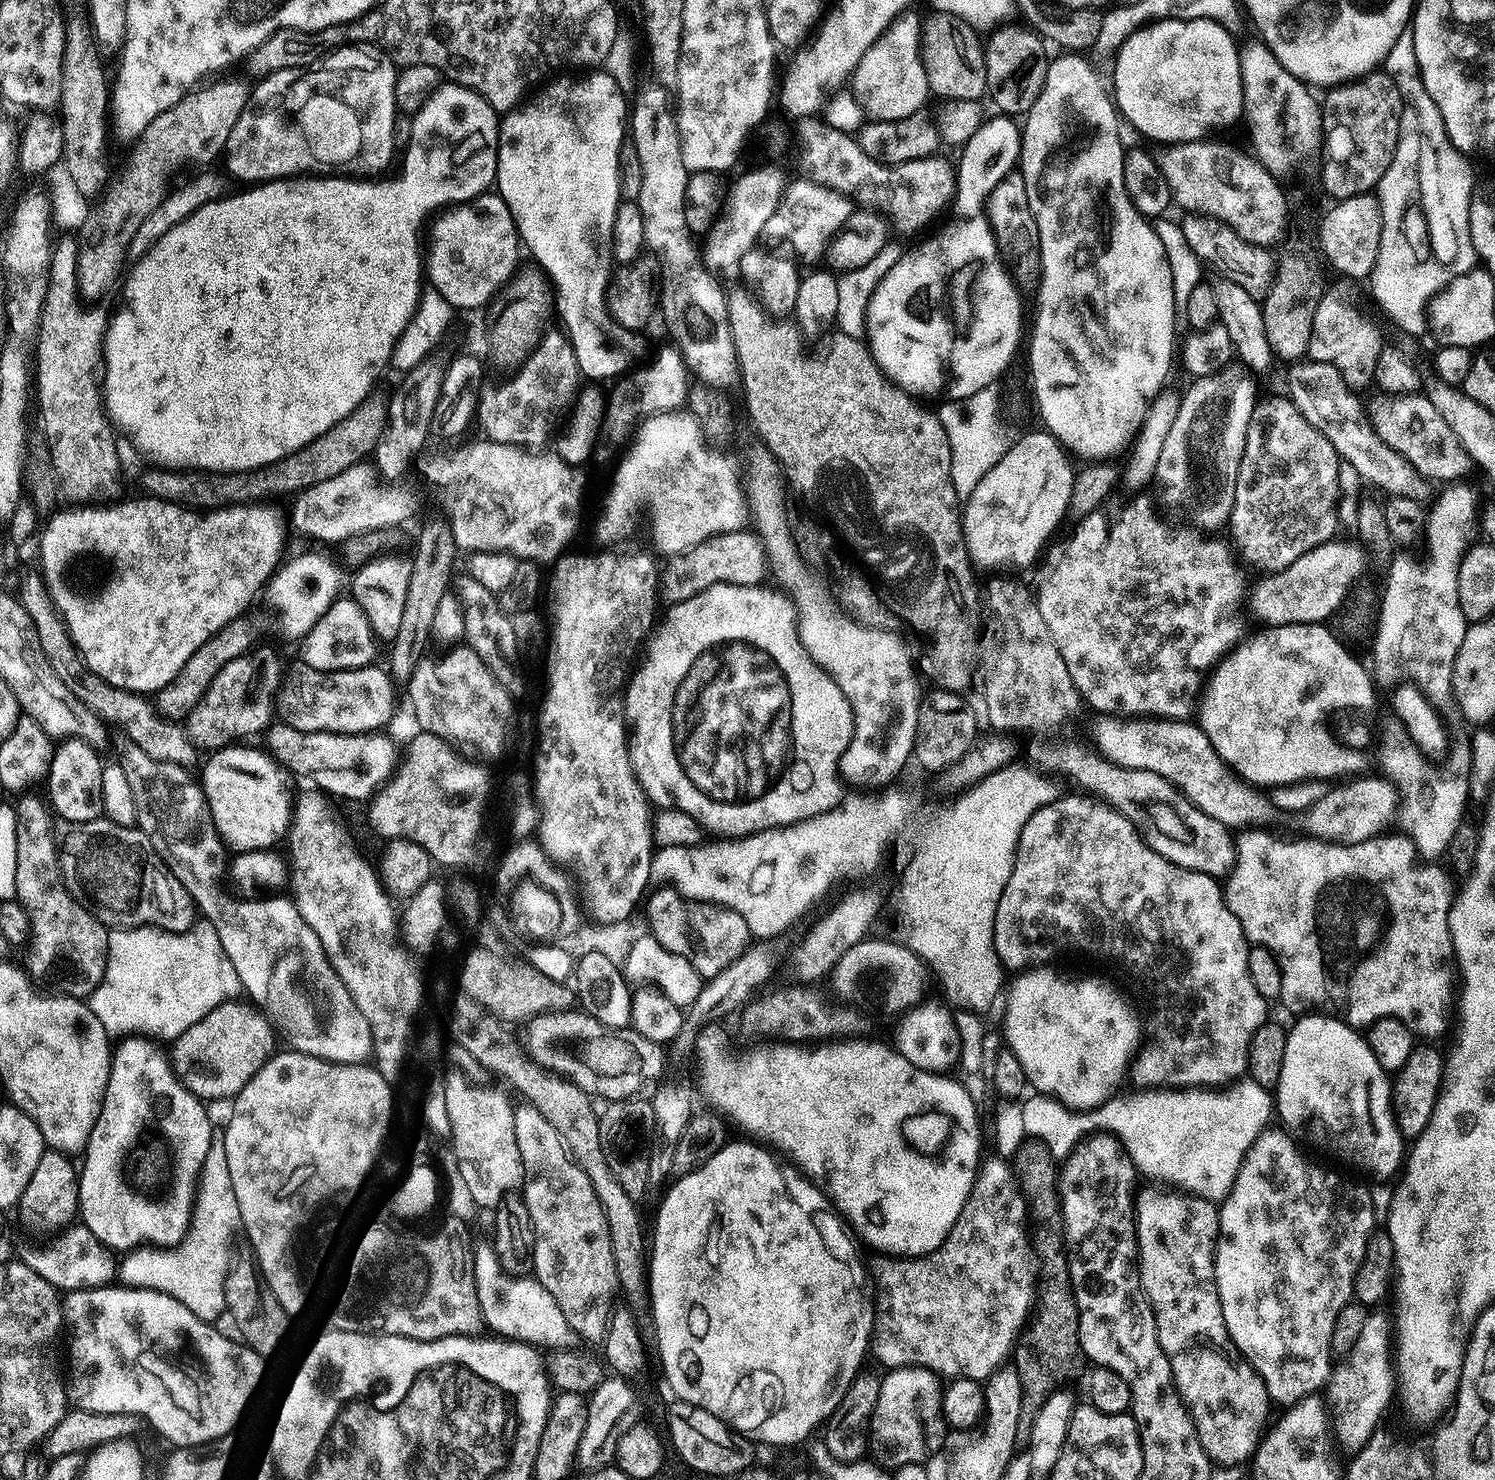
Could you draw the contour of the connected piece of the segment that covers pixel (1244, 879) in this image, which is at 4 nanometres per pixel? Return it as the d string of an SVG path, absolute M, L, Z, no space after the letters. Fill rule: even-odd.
M1249 827L1235 837L1236 862L1222 884L1224 901L1226 906L1230 906L1234 918L1242 922L1242 930L1249 945L1270 950L1279 959L1282 970L1282 994L1279 1003L1289 1008L1293 1014L1327 1014L1353 1026L1367 1026L1376 1020L1393 1016L1403 1022L1417 1037L1425 1036L1428 1039L1425 1041L1436 1042L1444 1032L1444 1023L1448 1020L1448 1007L1451 1004L1453 1007L1454 1004L1454 955L1448 921L1454 899L1453 877L1447 867L1439 868L1436 865L1439 863L1436 862L1424 862L1419 868L1416 865L1418 853L1410 837L1403 834L1388 835L1372 836L1357 844L1338 844L1335 840L1315 838L1283 840L1280 836L1271 836L1263 827Z

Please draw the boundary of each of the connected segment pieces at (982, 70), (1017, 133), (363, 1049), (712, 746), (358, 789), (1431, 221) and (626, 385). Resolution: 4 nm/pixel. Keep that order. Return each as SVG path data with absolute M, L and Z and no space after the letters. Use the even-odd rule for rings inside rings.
M936 12L929 20L922 24L922 55L924 57L924 69L928 74L928 87L933 93L941 97L941 101L949 100L980 100L983 92L989 91L988 69L985 67L985 45L976 29L970 27L966 21L956 16L947 16L946 13Z
M996 114L993 120L985 119L979 131L967 144L963 145L964 157L958 160L958 180L960 183L954 199L956 216L978 218L985 211L986 197L991 194L1020 163L1020 151L1024 145L1022 128L1013 117Z
M123 734L117 735L117 740L115 737L114 748L115 744L116 752L120 755L117 756L118 762L134 794L135 827L144 832L146 838L150 838L154 850L164 859L165 866L172 871L174 878L178 878L178 882L182 882L182 886L186 886L199 915L214 926L222 942L222 950L238 974L241 989L245 993L248 991L247 999L267 1016L277 1033L285 1032L288 1035L289 1049L335 1064L365 1063L373 1055L370 1026L350 998L341 978L331 968L318 935L303 920L294 900L287 895L280 896L284 894L268 894L265 900L252 900L256 898L245 898L240 894L231 896L220 885L220 876L222 880L226 872L226 845L212 821L201 781L192 780L188 773L191 771L185 765L158 762L158 758L150 758L146 750L134 746L134 742L130 742L130 738Z
M719 584L712 586L710 590L704 590L702 594L694 594L694 598L683 600L681 604L671 605L667 609L669 612L665 616L663 613L662 619L647 641L648 657L645 658L640 673L633 680L631 677L626 688L632 768L636 771L636 777L649 801L660 808L677 808L690 814L690 818L697 820L701 828L709 833L718 832L722 838L754 836L757 832L769 832L772 828L801 824L804 820L832 811L845 799L840 759L852 744L852 733L855 730L852 706L838 682L823 666L813 660L804 643L800 641L800 625L795 604L783 591L768 587L758 584Z
M276 722L267 729L267 751L289 773L309 776L317 789L329 795L342 796L350 800L371 801L388 777L396 771L398 748L383 731L355 732L307 732L294 730L294 726Z
M1405 30L1390 52L1386 54L1383 71L1398 86L1404 95L1404 109L1400 123L1400 137L1392 165L1386 170L1380 183L1374 189L1374 195L1380 202L1380 245L1378 262L1370 277L1372 296L1384 307L1385 312L1404 332L1420 336L1426 332L1426 313L1433 296L1438 295L1451 280L1472 271L1477 267L1478 257L1474 242L1470 238L1470 202L1474 191L1472 168L1465 157L1457 152L1446 134L1446 126L1434 98L1426 94L1418 58L1414 54L1414 38L1411 31Z
M679 347L662 349L645 368L639 368L617 379L616 389L612 393L610 391L607 393L607 408L602 429L605 437L608 435L612 440L627 441L641 420L654 416L658 412L683 409L689 403L690 367Z

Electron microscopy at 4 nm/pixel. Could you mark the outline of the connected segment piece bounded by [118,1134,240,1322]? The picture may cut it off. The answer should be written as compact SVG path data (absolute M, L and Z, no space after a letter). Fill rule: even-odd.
M213 1135L208 1143L208 1153L204 1155L198 1169L200 1181L196 1184L196 1201L192 1204L192 1212L188 1216L188 1225L179 1241L171 1246L141 1246L133 1248L119 1261L118 1280L126 1288L145 1288L170 1294L170 1298L178 1298L186 1310L190 1310L199 1318L215 1322L224 1306L224 1276L228 1273L230 1255L228 1243L232 1240L232 1227L237 1227L240 1211L234 1198L234 1190L230 1186L230 1170L226 1167L226 1146L223 1135Z

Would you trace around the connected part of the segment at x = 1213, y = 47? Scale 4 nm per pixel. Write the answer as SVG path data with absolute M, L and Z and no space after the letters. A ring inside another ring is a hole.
M1158 20L1132 33L1116 52L1112 80L1110 76L1117 105L1125 119L1128 118L1146 137L1156 138L1166 146L1203 140L1211 137L1215 128L1228 128L1241 122L1244 91L1236 39L1233 33L1213 20Z

